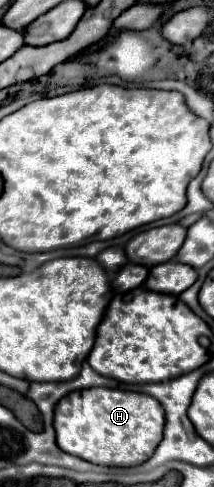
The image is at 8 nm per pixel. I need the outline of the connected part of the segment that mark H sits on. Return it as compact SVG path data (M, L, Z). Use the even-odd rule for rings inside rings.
M83 389L65 395L55 407L57 445L95 465L135 467L145 463L163 439L165 411L157 399L123 389Z

